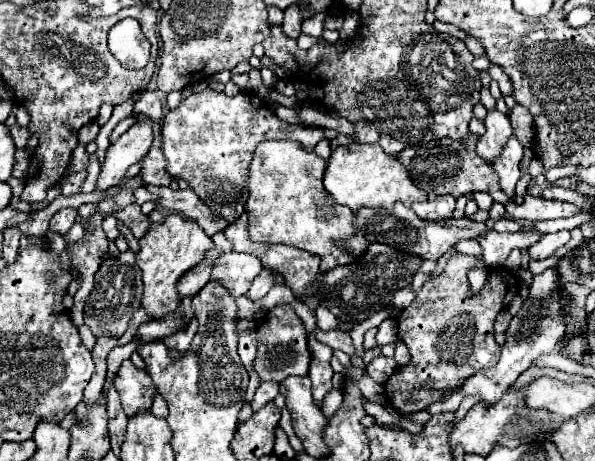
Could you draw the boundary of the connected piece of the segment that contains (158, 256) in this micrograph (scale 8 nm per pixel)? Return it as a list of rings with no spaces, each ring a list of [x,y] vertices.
[[[180,214],[164,216],[162,224],[150,224],[148,232],[140,238],[140,252],[136,264],[142,270],[142,282],[144,282],[142,306],[152,318],[162,318],[178,308],[180,296],[176,292],[176,280],[186,270],[196,266],[212,246],[214,246],[212,238],[204,234],[198,222],[190,218],[182,218]]]

